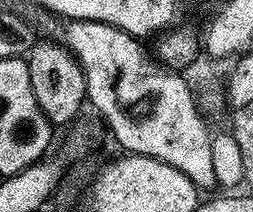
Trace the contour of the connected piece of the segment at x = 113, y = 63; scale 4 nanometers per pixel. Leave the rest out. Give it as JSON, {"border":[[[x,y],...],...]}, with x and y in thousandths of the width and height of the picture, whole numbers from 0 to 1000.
{"border":[[[289,90],[249,118],[257,127],[245,198],[296,259],[340,363],[344,481],[427,575],[462,684],[478,693],[470,708],[514,731],[573,731],[625,759],[656,759],[656,778],[688,778],[704,816],[735,816],[735,835],[751,835],[751,854],[783,892],[858,877],[838,717],[846,637],[842,623],[822,623],[822,599],[775,509],[775,467],[759,453],[763,415],[747,406],[731,358],[711,344],[692,354],[692,330],[636,307],[601,259],[585,264],[553,208],[565,198],[542,170],[451,118],[336,90]]]}

